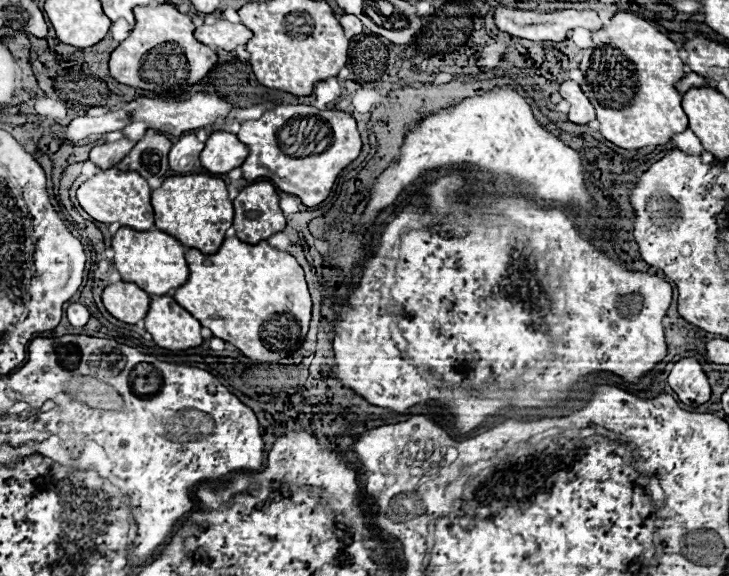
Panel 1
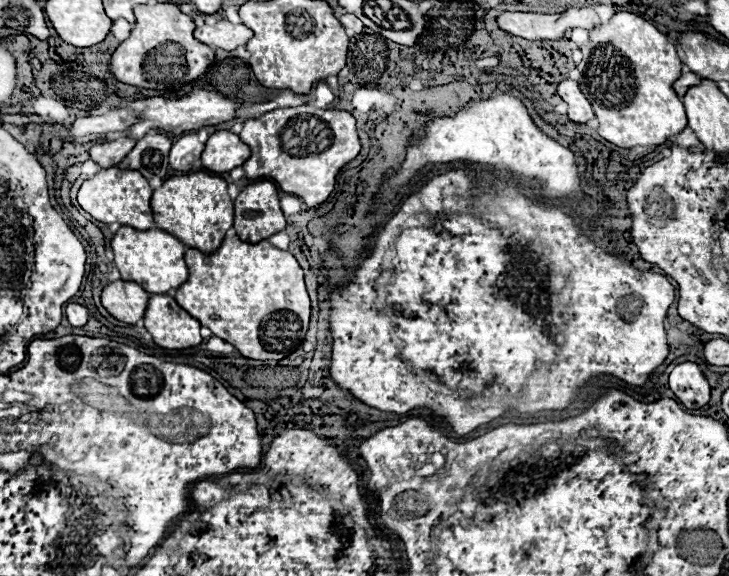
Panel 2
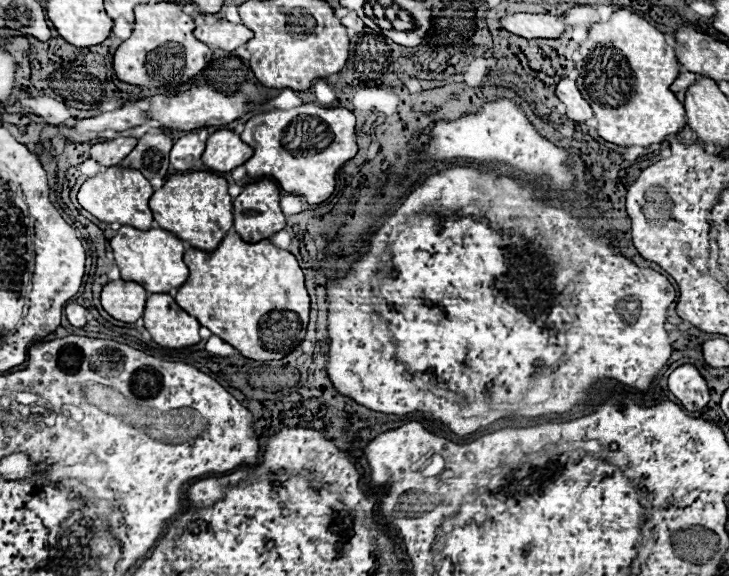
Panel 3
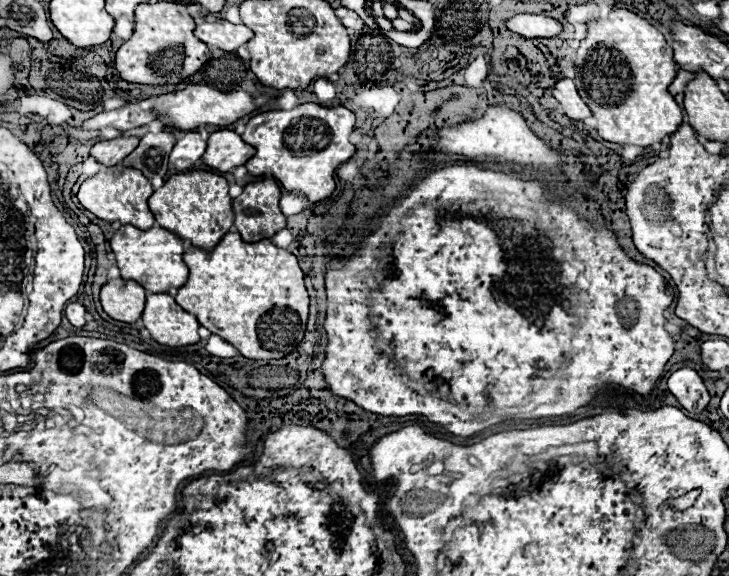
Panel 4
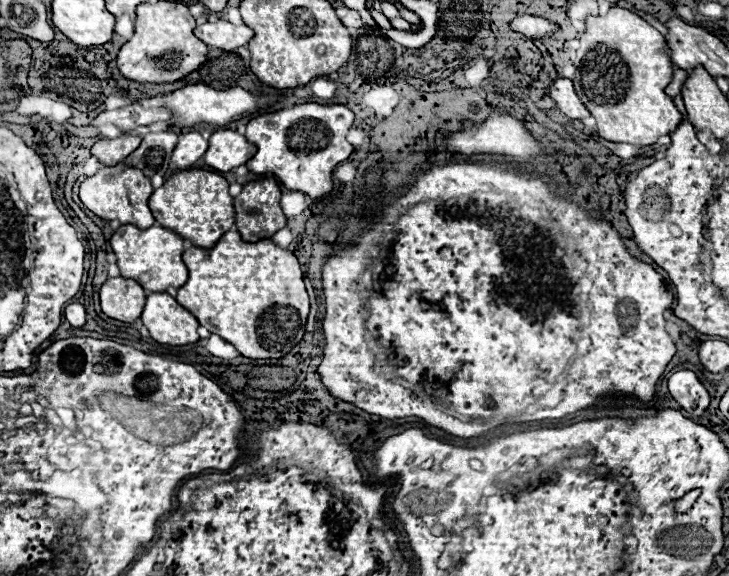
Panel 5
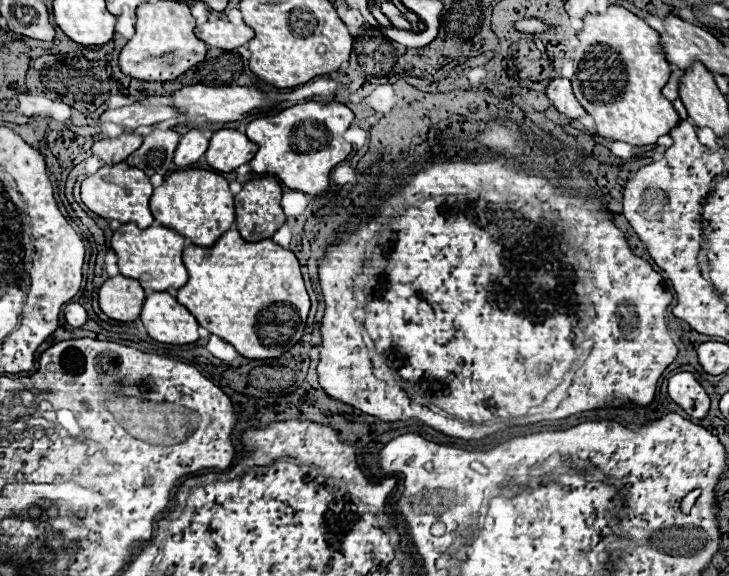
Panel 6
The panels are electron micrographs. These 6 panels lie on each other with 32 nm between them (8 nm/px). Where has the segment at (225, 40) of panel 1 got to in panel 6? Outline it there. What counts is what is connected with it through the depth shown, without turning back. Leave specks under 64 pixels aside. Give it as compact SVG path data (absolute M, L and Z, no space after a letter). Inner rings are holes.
M214 20L214 22L200 24L194 28L194 34L208 46L222 48L222 50L240 48L254 38L254 30L250 30L246 24L234 26L228 20Z

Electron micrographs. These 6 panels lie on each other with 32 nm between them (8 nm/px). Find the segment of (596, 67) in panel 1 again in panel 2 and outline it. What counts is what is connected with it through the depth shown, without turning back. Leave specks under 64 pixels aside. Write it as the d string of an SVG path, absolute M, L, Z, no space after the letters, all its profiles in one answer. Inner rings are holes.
M616 12L608 24L590 32L590 44L582 48L578 70L582 72L580 90L594 106L600 122L598 134L604 140L620 148L652 146L664 144L688 126L684 106L672 88L682 76L682 62L674 44L648 20L632 12Z

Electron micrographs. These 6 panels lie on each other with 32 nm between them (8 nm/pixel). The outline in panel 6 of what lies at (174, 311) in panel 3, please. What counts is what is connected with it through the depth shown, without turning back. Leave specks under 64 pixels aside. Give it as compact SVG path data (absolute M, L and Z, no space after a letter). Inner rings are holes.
M168 292L148 294L140 318L148 334L158 342L192 344L198 340L196 318Z

